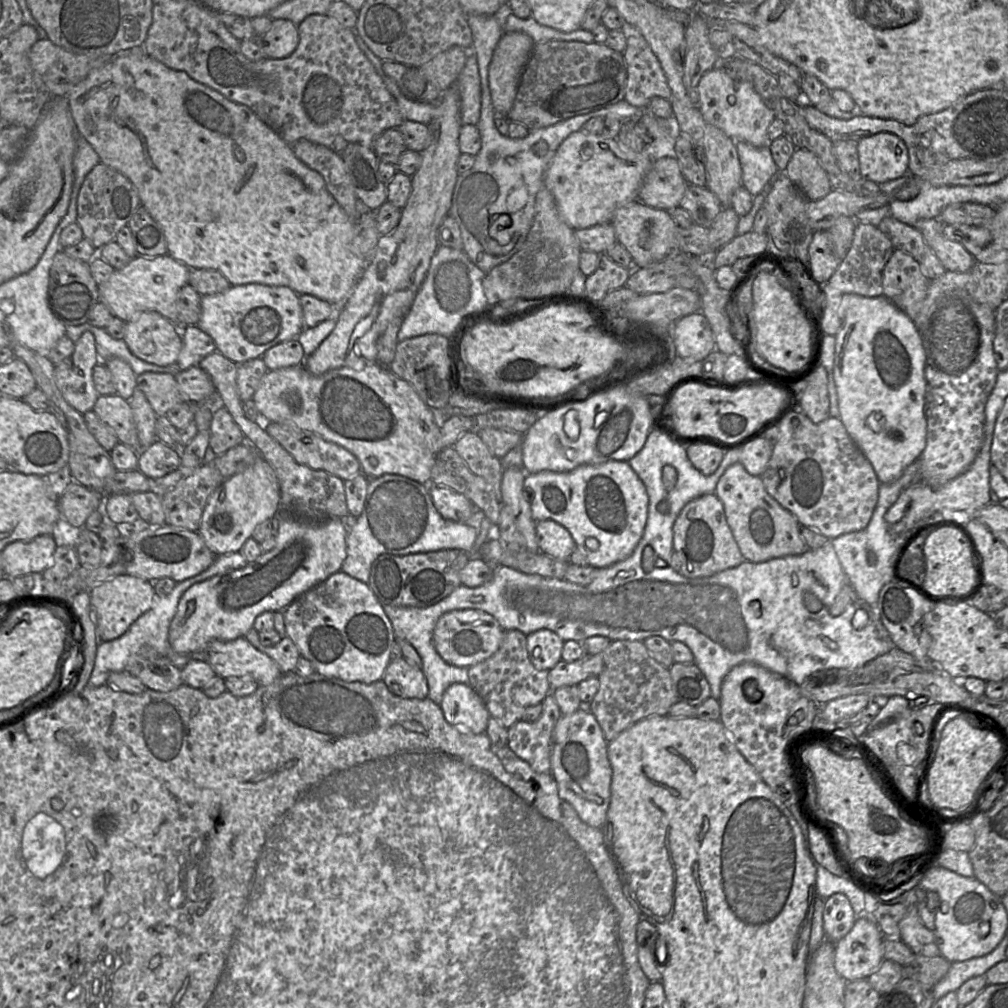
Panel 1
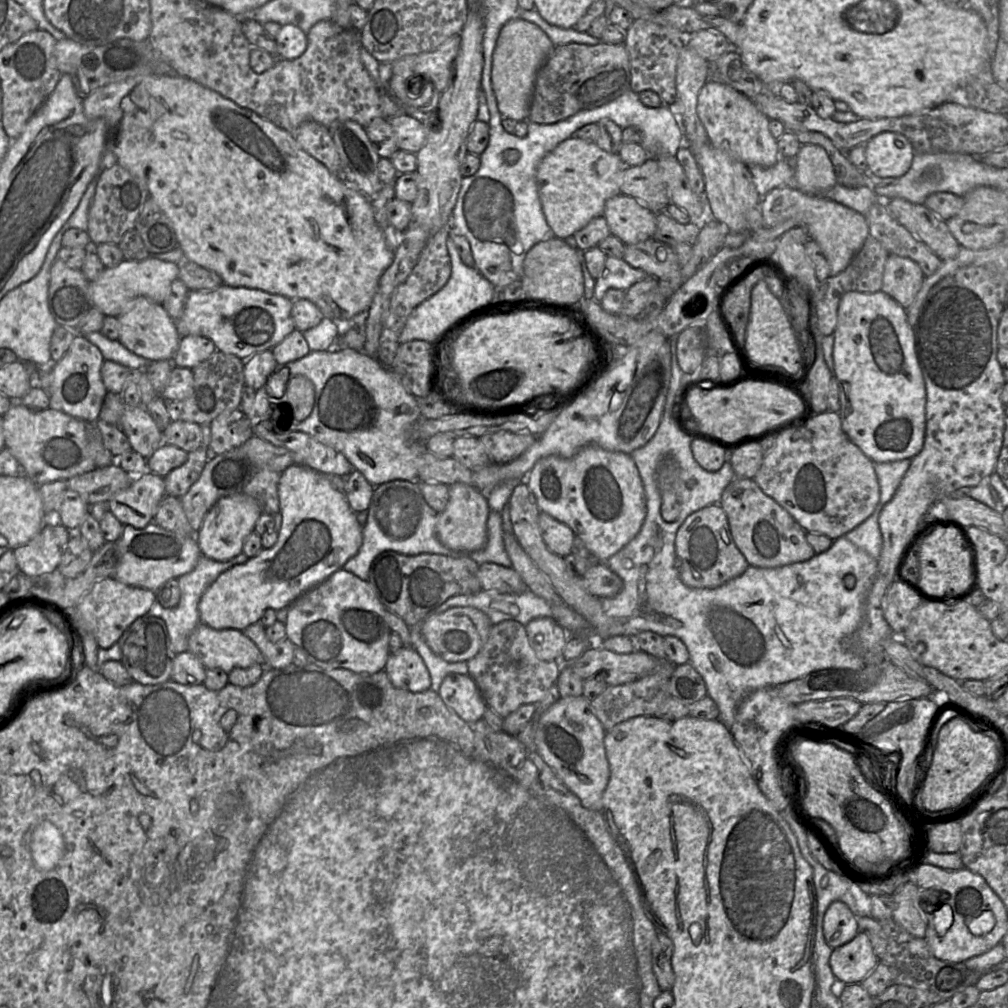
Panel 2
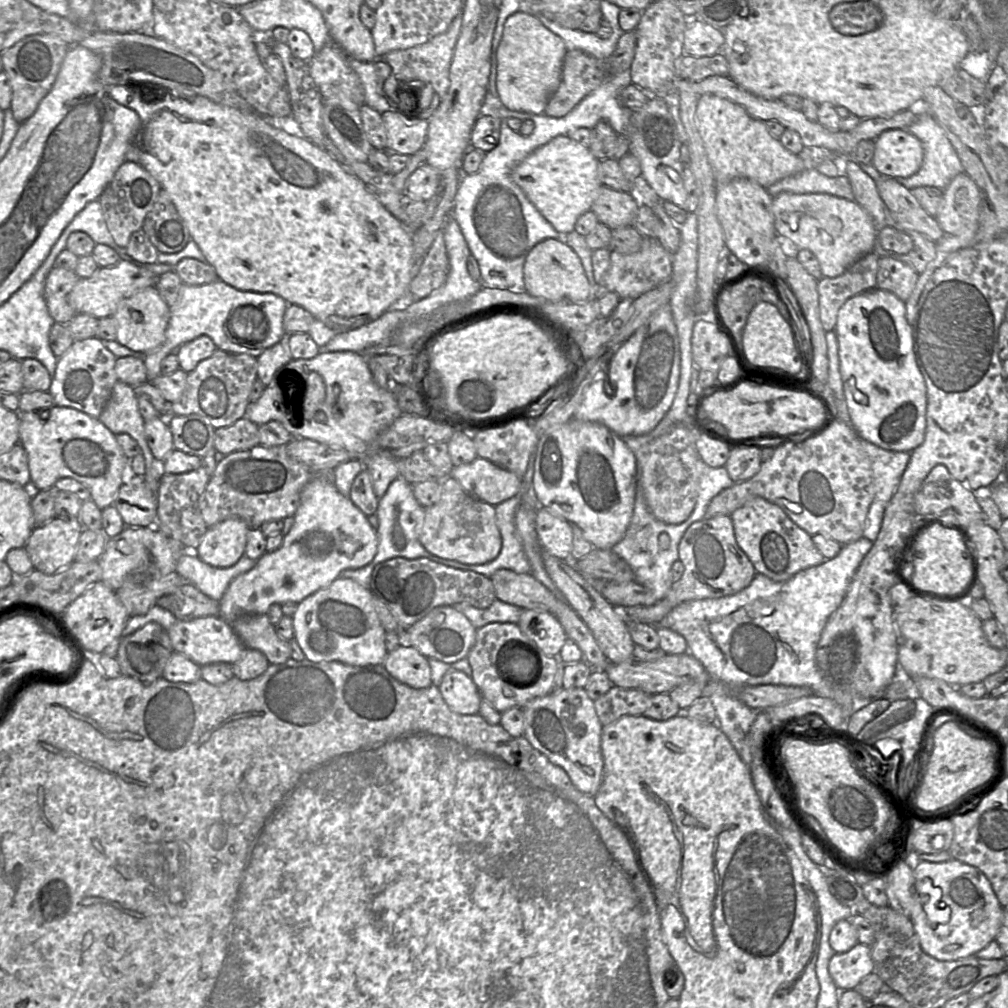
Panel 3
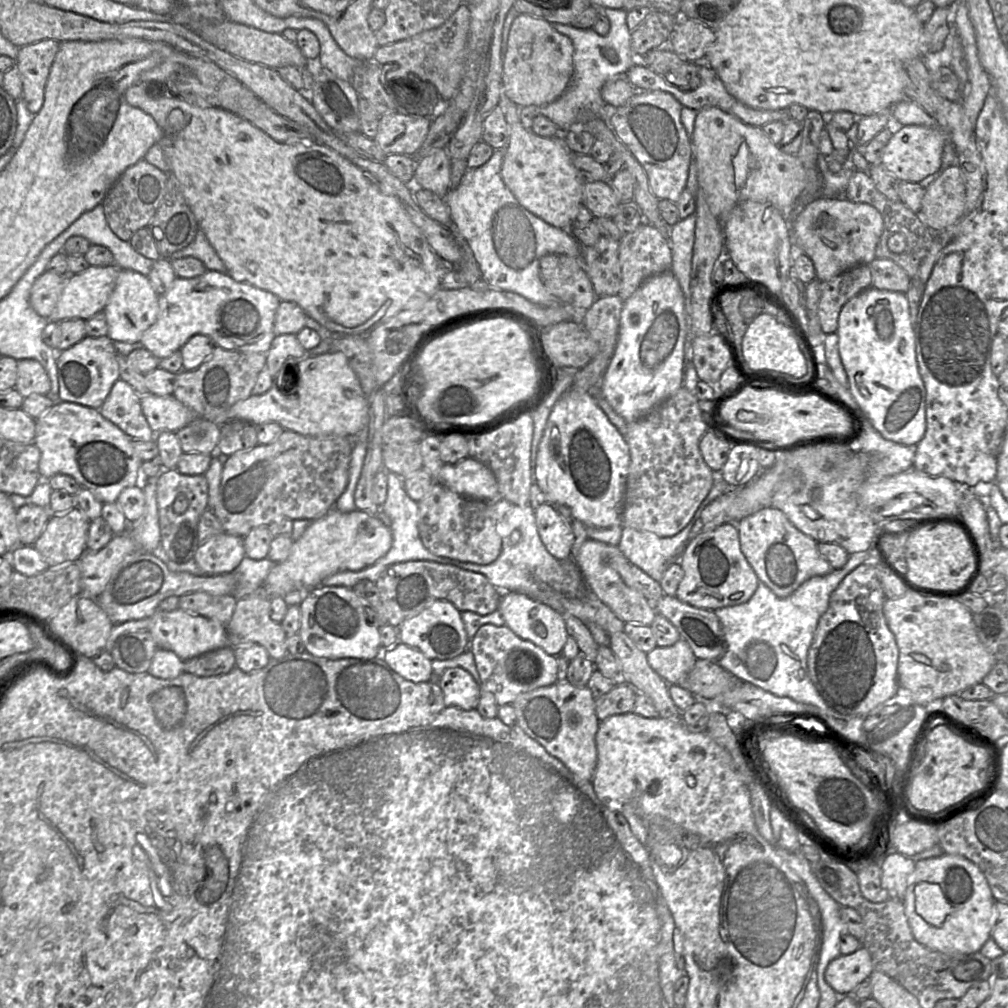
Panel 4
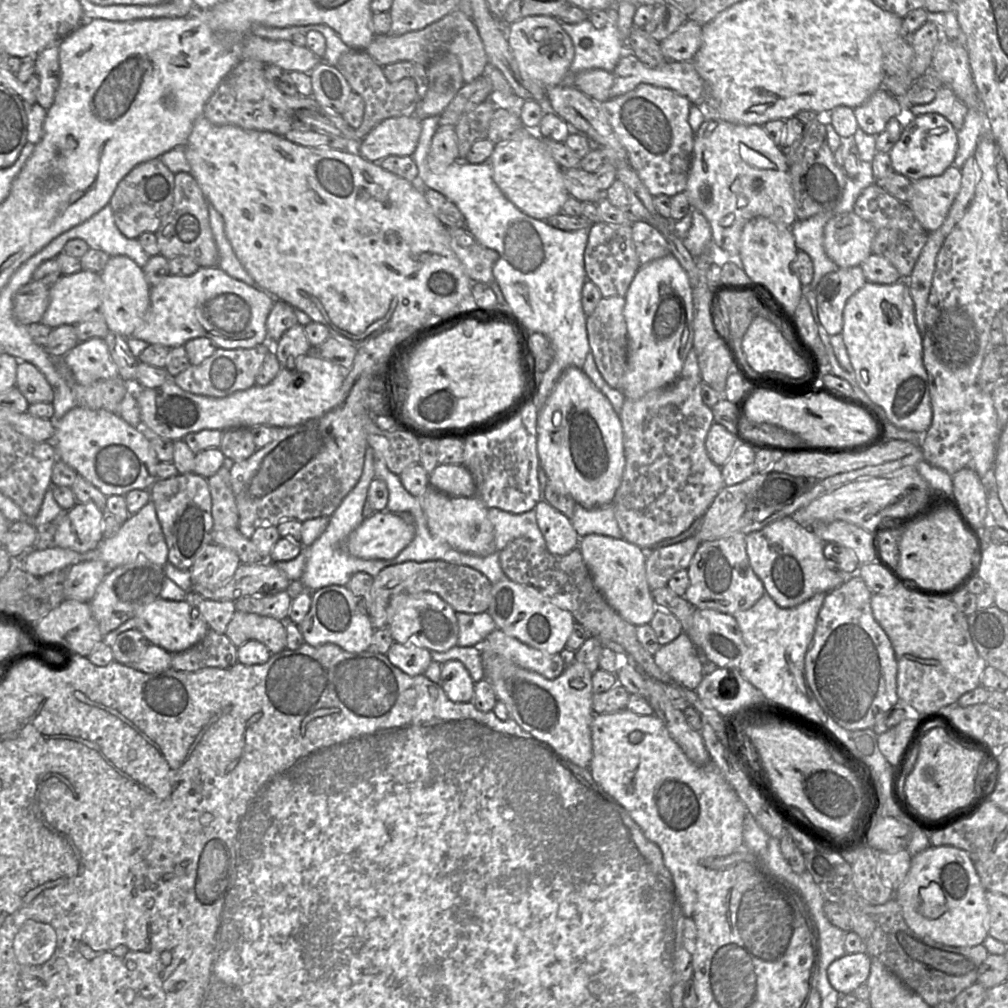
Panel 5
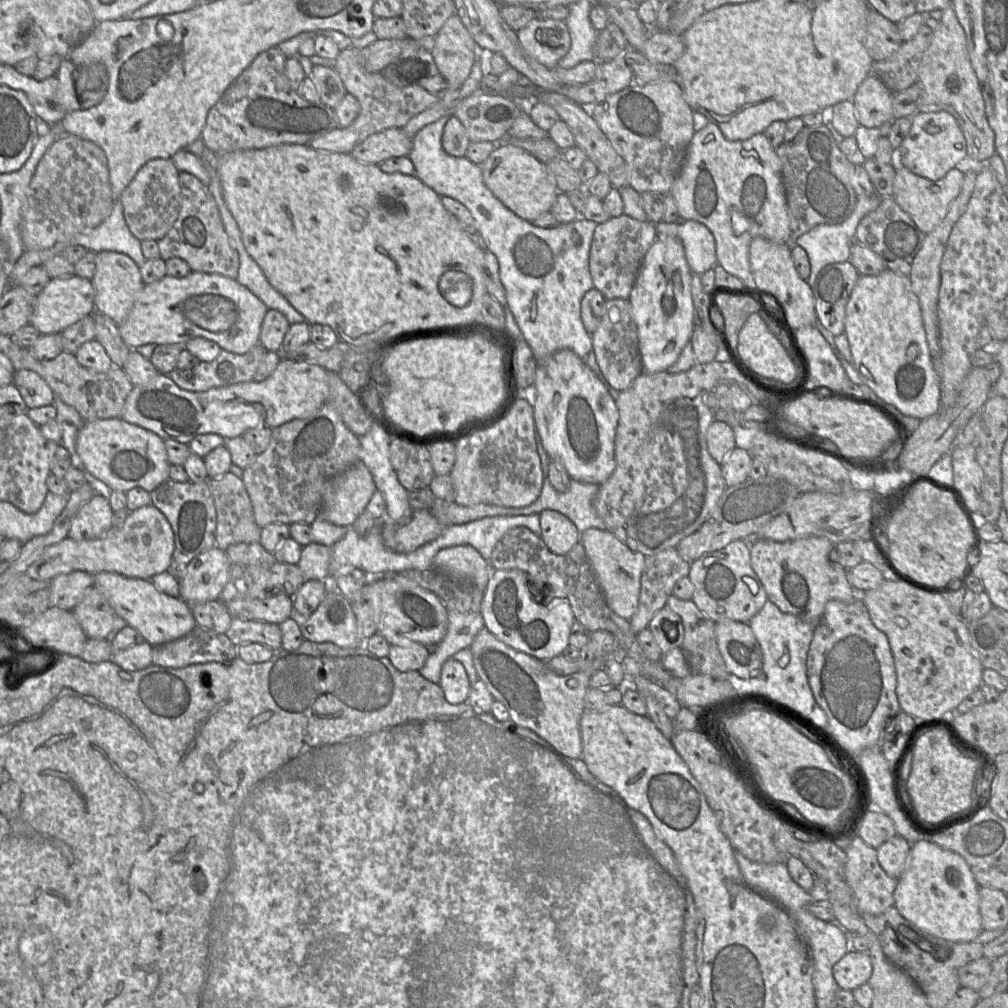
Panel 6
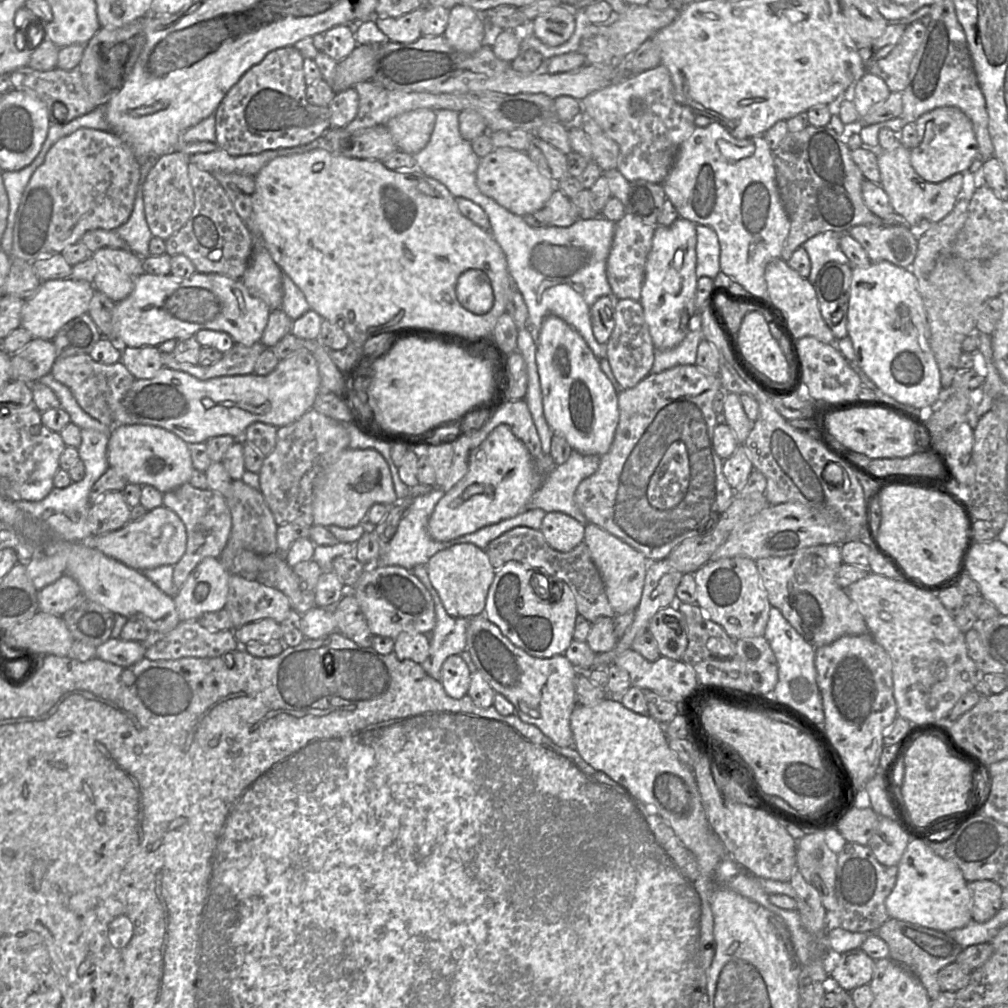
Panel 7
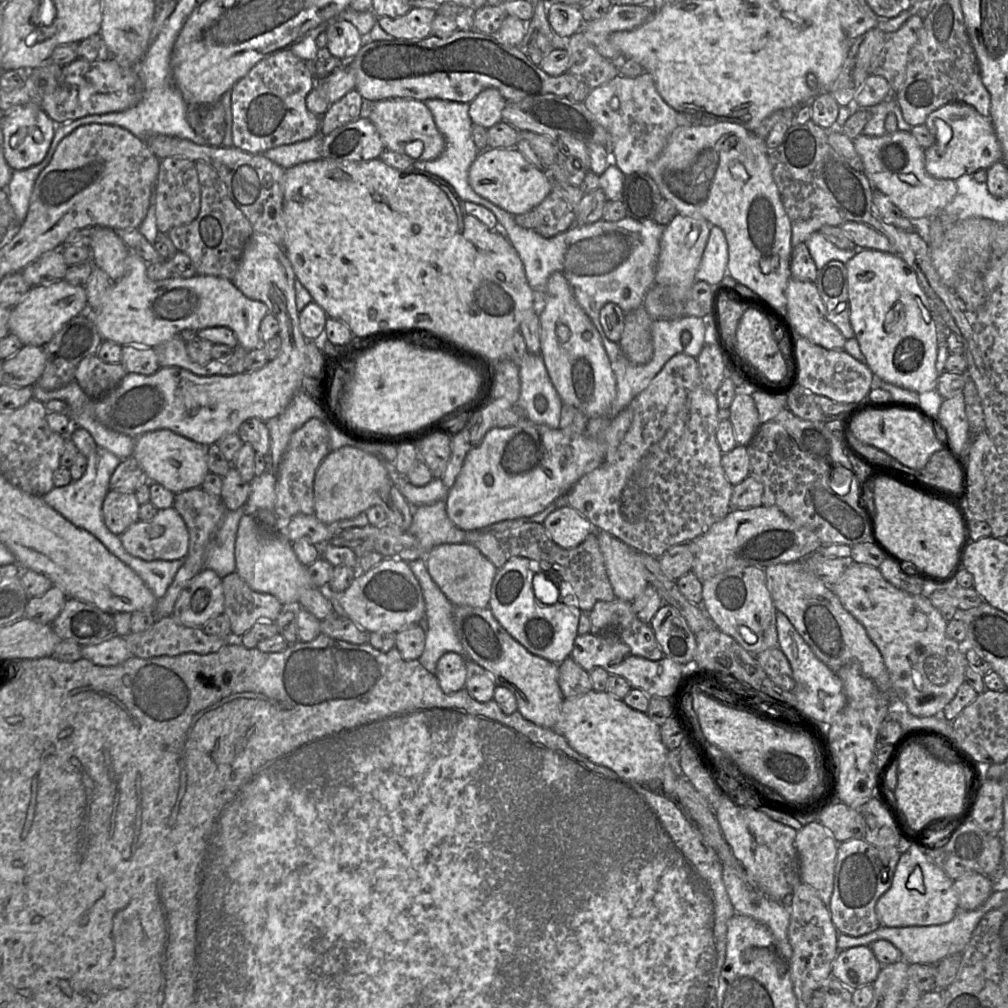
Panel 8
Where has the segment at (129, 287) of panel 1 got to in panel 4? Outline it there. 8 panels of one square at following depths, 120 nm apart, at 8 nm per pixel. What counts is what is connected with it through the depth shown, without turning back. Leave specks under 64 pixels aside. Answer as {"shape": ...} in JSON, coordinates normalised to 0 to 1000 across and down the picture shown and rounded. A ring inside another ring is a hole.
{"shape":[[[115,262],[88,264],[84,269],[67,273],[49,318],[86,317],[101,310],[114,283],[120,266]]]}

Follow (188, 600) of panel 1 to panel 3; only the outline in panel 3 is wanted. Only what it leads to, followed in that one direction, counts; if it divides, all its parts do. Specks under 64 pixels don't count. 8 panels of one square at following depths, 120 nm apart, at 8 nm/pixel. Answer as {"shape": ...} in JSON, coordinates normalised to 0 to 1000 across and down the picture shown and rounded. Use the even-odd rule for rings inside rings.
{"shape":[[[316,472],[311,473],[299,486],[297,502],[291,511],[292,519],[282,531],[280,541],[271,548],[262,549],[253,562],[232,573],[217,595],[217,611],[230,618],[239,610],[264,609],[271,599],[297,598],[305,591],[325,581],[343,564],[358,563],[366,560],[374,549],[375,531],[363,512],[347,495],[339,491],[332,481]]]}

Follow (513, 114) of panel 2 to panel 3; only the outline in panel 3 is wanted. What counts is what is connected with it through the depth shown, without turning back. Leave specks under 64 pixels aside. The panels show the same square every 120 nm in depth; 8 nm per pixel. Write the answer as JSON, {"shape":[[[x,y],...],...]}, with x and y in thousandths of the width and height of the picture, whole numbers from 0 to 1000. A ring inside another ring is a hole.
{"shape":[[[516,11],[505,16],[500,24],[499,35],[492,52],[492,88],[498,103],[508,110],[539,113],[546,96],[555,86],[563,51],[560,41],[544,30],[531,16]]]}

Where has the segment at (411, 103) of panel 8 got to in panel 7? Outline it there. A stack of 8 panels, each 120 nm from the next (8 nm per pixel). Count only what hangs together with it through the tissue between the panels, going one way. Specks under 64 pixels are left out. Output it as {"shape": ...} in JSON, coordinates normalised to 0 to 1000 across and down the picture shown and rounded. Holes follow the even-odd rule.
{"shape":[[[420,107],[397,113],[382,125],[386,128],[395,149],[412,154],[425,143],[432,118],[431,109]]]}

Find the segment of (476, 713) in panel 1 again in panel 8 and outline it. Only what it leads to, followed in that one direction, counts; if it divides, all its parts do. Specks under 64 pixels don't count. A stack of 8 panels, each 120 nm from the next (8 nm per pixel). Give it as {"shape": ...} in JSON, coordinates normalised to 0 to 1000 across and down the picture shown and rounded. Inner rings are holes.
{"shape":[[[444,647],[436,654],[432,671],[439,687],[450,688],[461,683],[462,670],[461,651]]]}

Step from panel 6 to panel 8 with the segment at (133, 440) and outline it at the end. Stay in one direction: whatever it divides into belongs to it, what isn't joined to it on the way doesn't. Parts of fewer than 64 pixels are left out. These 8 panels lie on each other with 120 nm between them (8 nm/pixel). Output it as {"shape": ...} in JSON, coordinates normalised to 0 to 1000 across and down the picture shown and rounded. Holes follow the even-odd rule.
{"shape":[[[161,426],[137,433],[131,452],[137,457],[148,478],[160,480],[176,490],[188,484],[199,483],[208,468],[205,446],[206,442],[188,437],[168,426]]]}

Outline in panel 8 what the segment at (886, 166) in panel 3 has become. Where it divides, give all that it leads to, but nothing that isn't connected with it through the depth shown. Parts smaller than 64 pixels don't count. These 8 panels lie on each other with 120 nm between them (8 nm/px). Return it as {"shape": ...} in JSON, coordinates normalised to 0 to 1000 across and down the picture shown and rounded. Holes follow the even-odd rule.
{"shape":[[[952,101],[938,103],[926,110],[917,124],[928,136],[927,143],[917,148],[918,169],[927,177],[948,179],[994,160],[994,148],[982,117],[974,115],[962,104]]]}

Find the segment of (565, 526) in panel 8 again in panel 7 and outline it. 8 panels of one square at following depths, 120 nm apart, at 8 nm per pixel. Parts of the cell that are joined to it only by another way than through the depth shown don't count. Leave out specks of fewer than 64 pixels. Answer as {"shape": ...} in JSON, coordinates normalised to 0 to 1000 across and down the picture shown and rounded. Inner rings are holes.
{"shape":[[[557,508],[542,509],[536,526],[543,539],[555,548],[565,548],[579,538],[580,521]]]}

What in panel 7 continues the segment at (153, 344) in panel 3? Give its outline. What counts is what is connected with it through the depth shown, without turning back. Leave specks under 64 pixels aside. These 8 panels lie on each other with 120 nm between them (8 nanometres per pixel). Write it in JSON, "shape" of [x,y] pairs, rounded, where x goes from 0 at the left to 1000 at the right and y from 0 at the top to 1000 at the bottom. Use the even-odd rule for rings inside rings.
{"shape":[[[100,246],[90,254],[96,263],[91,283],[94,288],[104,292],[113,301],[122,298],[131,290],[135,276],[142,271],[141,256],[128,247]]]}

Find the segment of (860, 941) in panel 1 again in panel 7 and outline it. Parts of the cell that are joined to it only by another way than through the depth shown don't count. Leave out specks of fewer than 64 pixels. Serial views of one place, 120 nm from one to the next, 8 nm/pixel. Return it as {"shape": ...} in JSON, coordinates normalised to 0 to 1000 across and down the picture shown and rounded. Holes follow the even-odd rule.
{"shape":[[[848,940],[830,947],[828,959],[823,968],[832,981],[844,984],[857,976],[862,976],[867,963],[868,952],[854,940]]]}

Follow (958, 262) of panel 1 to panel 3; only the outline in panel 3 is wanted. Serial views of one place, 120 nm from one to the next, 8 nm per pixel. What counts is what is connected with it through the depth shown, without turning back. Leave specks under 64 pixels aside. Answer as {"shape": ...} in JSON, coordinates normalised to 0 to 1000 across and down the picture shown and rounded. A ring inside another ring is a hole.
{"shape":[[[881,177],[868,181],[874,197],[890,220],[927,240],[931,240],[938,233],[929,216],[921,212],[904,189],[891,179]]]}

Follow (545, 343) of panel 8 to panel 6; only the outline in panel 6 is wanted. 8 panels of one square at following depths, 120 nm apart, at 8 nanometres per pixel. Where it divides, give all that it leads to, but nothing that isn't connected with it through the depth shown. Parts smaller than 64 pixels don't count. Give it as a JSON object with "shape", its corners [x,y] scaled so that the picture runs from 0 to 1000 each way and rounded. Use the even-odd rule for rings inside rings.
{"shape":[[[564,346],[547,351],[531,368],[530,420],[546,456],[555,457],[567,476],[595,481],[611,463],[610,433],[614,409],[600,383],[579,356]]]}

